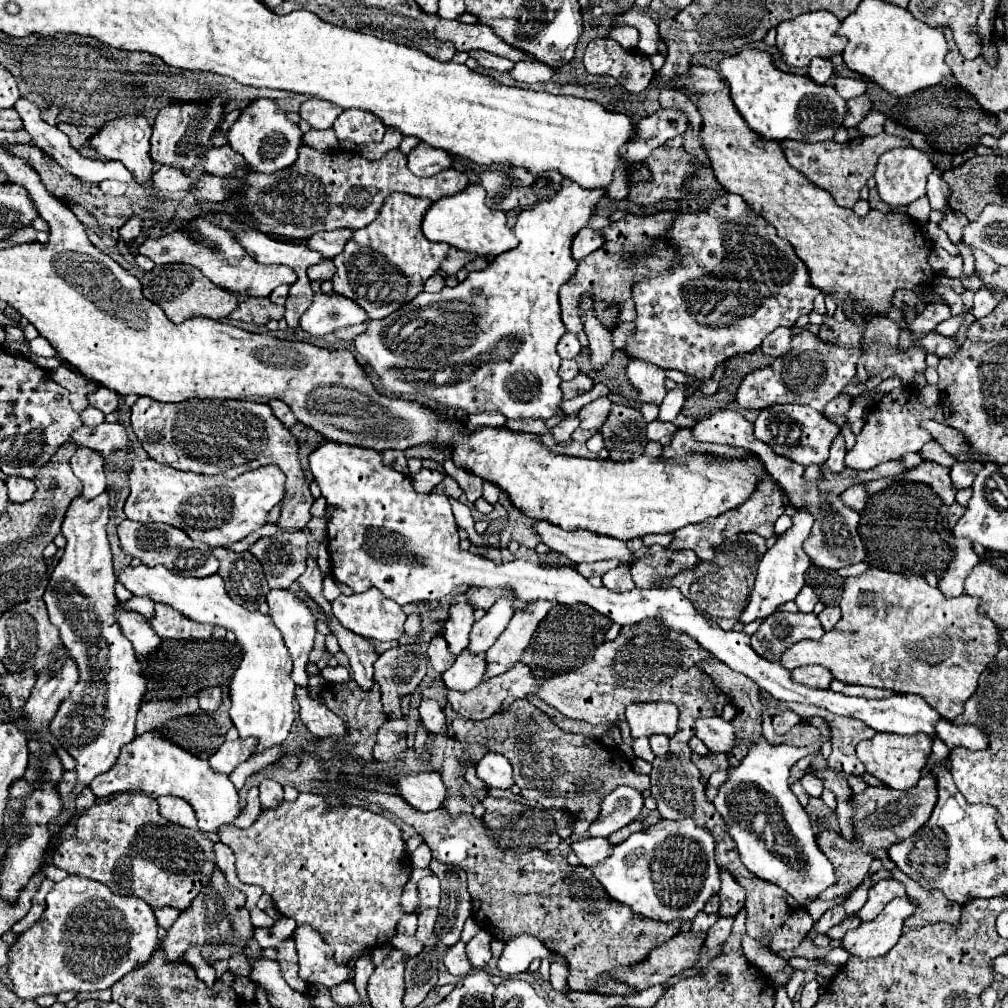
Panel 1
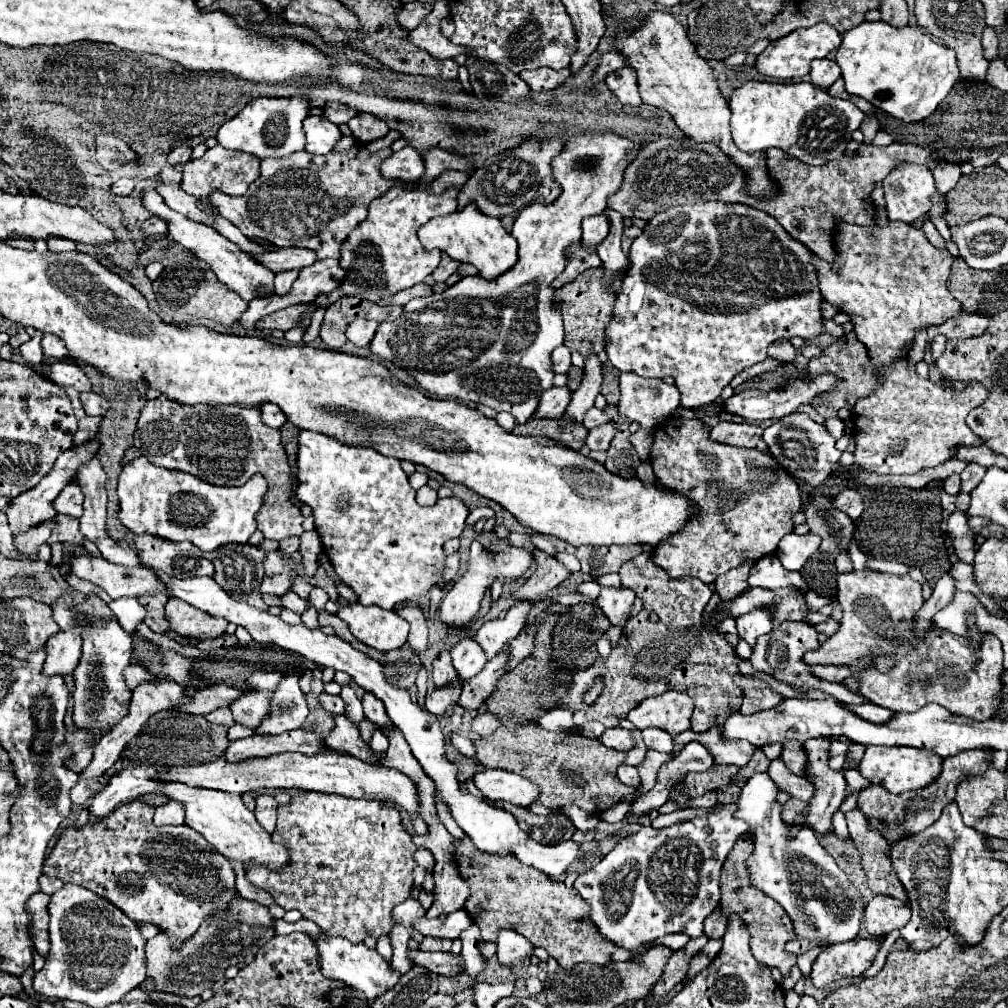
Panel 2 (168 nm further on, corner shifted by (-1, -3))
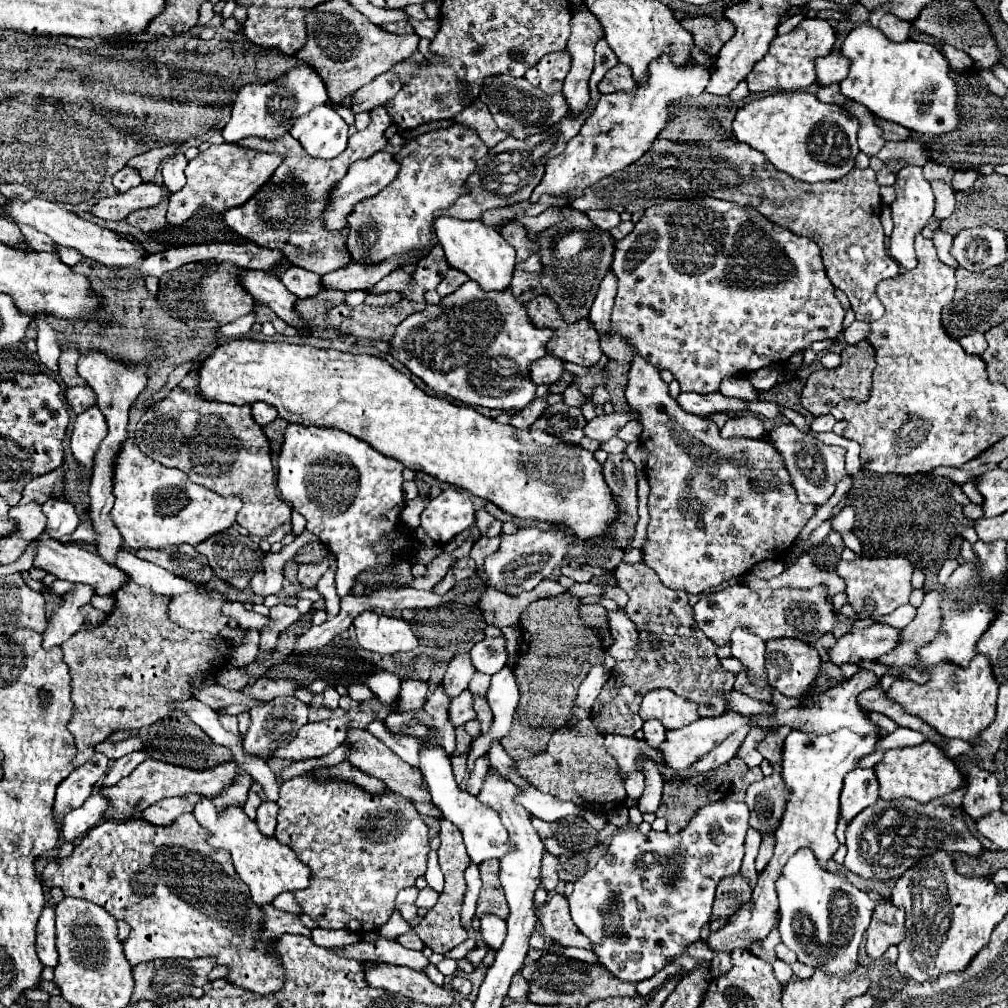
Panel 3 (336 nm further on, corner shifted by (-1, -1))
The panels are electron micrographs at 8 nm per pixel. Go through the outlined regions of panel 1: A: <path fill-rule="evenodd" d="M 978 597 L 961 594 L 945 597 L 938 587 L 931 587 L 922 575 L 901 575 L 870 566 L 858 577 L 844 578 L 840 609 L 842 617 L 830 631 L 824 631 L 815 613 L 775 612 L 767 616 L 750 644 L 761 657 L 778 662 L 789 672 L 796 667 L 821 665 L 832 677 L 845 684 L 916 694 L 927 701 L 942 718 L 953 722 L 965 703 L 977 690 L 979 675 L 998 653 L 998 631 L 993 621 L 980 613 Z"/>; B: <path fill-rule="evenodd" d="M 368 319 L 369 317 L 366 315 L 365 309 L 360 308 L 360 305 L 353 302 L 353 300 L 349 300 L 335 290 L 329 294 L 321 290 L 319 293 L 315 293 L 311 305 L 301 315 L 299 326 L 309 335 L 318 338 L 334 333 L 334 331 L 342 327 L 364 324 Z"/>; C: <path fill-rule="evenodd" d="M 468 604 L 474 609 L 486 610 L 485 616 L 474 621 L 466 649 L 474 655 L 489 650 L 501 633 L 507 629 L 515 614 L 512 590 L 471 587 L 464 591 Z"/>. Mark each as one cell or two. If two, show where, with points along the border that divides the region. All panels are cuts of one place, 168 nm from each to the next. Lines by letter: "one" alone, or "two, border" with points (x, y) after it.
A: two, border (826, 632), (817, 639), (804, 638), (794, 642), (780, 655), (778, 662)
B: one
C: two, border (512, 598), (502, 596), (486, 610)

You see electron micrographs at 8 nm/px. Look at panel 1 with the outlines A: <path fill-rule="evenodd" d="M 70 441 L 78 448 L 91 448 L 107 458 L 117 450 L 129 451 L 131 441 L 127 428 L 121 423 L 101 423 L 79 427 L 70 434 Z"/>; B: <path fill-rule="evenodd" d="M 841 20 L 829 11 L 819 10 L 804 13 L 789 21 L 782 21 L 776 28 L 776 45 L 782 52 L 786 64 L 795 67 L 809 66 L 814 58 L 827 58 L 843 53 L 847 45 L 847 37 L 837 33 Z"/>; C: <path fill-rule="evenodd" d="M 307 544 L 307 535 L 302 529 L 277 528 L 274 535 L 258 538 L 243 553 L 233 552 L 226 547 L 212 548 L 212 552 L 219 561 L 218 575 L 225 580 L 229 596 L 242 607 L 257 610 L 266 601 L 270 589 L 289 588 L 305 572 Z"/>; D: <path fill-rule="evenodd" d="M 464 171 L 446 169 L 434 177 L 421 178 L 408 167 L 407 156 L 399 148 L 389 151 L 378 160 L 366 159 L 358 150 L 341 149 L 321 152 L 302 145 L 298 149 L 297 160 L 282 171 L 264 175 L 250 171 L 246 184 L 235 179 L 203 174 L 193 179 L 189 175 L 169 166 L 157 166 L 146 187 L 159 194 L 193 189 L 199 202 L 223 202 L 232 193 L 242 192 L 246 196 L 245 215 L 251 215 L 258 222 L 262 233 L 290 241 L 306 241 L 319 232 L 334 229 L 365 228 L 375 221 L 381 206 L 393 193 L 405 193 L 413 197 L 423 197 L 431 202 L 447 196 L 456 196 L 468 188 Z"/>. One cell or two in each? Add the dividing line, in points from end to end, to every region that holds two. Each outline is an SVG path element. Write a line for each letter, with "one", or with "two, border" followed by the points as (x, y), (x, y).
A: one
B: one
C: two, border (248, 549), (259, 561), (266, 583), (270, 588)
D: one

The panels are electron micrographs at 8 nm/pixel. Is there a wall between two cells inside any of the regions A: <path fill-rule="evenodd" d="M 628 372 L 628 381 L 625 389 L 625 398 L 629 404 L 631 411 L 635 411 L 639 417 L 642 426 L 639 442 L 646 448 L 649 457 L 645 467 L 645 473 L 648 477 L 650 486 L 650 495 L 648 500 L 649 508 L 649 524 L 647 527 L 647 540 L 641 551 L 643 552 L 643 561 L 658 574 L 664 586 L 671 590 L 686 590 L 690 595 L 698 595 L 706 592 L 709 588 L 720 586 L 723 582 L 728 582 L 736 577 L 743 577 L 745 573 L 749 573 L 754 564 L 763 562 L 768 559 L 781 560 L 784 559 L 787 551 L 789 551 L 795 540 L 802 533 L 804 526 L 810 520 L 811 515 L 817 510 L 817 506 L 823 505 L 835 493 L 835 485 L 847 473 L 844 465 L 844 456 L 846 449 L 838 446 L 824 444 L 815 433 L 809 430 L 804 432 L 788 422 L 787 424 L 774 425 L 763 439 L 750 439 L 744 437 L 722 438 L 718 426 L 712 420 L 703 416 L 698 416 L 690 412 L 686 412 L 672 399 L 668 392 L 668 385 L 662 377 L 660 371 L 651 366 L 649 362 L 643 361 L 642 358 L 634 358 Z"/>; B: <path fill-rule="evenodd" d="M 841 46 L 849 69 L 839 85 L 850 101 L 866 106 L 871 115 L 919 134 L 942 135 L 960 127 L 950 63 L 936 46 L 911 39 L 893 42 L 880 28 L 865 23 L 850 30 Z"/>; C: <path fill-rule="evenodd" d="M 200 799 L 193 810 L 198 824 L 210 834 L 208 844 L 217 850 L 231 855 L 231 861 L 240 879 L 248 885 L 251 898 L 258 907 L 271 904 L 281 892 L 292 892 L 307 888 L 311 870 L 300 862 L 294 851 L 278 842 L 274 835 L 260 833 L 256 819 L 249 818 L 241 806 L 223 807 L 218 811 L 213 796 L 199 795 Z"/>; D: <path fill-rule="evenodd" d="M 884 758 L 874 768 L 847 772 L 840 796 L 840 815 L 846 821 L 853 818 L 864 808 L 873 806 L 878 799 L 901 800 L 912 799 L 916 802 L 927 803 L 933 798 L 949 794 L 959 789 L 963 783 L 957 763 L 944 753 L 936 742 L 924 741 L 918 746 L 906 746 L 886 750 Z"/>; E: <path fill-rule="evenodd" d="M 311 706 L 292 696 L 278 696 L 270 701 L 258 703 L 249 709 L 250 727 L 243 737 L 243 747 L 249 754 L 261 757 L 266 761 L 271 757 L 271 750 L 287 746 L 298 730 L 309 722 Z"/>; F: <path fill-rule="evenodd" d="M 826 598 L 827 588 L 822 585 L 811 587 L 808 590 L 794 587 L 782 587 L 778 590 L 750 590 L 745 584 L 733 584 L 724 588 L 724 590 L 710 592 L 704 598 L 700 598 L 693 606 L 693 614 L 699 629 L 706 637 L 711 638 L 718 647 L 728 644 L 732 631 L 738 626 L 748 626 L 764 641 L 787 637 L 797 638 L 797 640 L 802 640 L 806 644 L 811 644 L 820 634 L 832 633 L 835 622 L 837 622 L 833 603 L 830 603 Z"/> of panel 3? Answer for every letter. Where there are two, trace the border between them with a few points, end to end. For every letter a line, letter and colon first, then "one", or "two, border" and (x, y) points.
A: two, border (764, 437), (780, 455), (797, 498), (801, 502), (810, 502), (816, 506)
B: one
C: one
D: two, border (873, 768), (873, 773), (879, 786), (878, 793), (880, 798)
E: one
F: one

